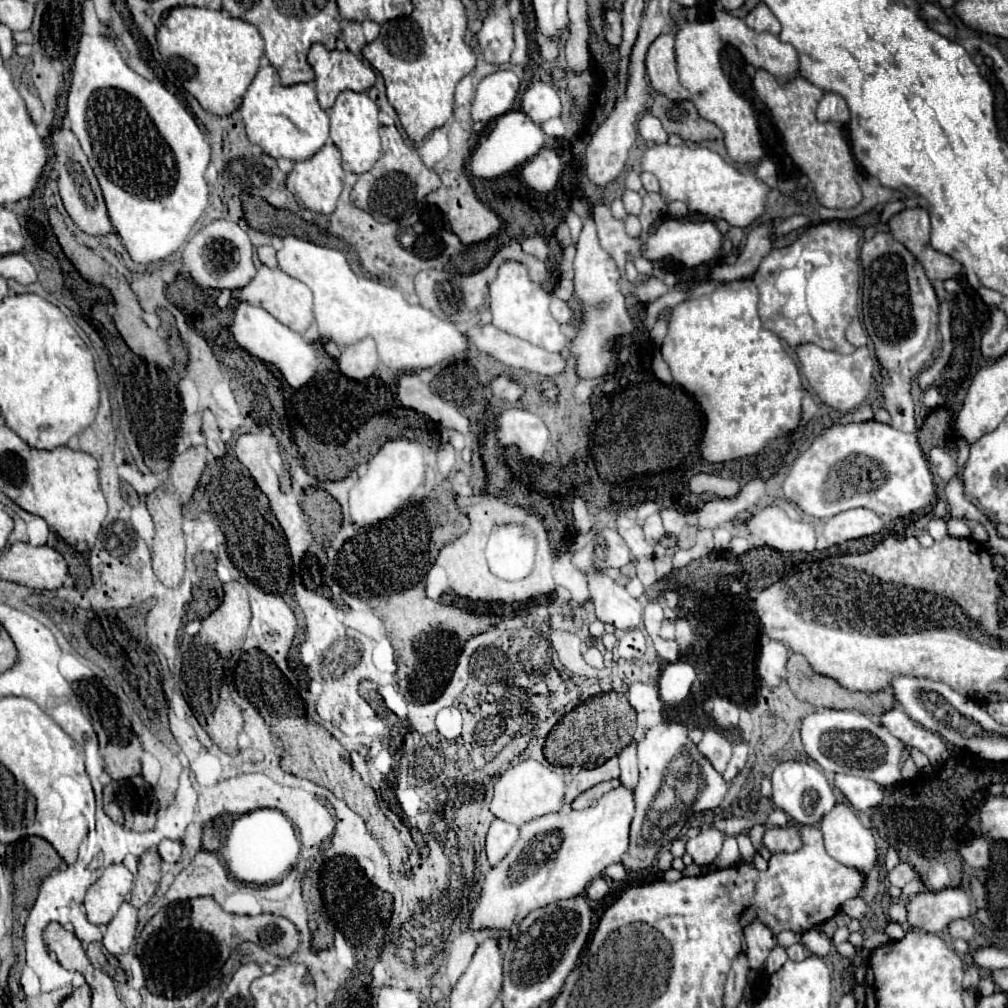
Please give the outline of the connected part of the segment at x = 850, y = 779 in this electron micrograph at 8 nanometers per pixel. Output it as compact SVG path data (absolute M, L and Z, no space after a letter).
M836 774L834 784L842 790L842 794L850 800L856 810L876 808L884 798L884 788L868 778L852 776L852 774Z

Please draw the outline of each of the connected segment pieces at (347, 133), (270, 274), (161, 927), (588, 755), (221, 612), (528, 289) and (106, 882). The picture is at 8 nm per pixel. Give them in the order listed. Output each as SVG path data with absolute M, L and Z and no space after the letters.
M344 90L338 94L334 106L328 110L330 116L330 138L342 152L342 168L346 172L362 174L368 172L380 156L380 134L378 134L378 106L366 92Z
M260 266L254 280L246 288L232 290L232 296L238 298L240 302L248 302L248 304L264 308L278 322L282 322L284 326L288 326L294 332L304 332L314 322L310 288L306 288L306 284L294 280L292 276L286 276L286 272L282 272L282 270L272 270L268 266Z
M202 896L164 906L144 926L136 944L136 956L140 958L144 968L146 988L152 994L182 998L206 986L220 972L230 952L246 940L260 944L268 952L288 960L298 948L298 930L290 920L274 914L228 914L210 896Z
M608 692L590 698L568 712L548 734L544 756L552 766L572 766L576 762L588 770L598 768L632 742L636 727L636 712L628 704L626 696Z
M234 580L226 582L220 606L208 618L202 620L202 628L198 632L198 644L214 648L218 656L230 656L232 650L238 650L242 646L248 624L250 624L250 606L244 586Z
M506 260L500 264L494 282L490 284L490 312L492 324L516 338L532 342L548 352L562 352L568 348L568 338L562 334L560 324L550 314L552 292L546 292L542 284L536 284L528 276L528 268L518 260Z
M112 864L104 874L88 888L84 906L88 920L96 926L108 924L124 902L124 894L130 892L134 876L124 864Z

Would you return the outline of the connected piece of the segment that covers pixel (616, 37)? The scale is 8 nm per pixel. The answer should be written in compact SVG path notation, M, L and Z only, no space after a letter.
M608 10L604 22L606 22L604 24L604 34L606 34L608 44L618 48L622 44L622 20L620 20L620 14L616 10Z

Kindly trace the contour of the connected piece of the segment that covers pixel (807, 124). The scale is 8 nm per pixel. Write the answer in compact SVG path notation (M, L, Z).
M758 70L754 76L754 90L758 98L770 108L776 128L784 138L786 152L794 160L794 164L810 178L818 204L836 210L848 210L860 204L862 190L854 178L856 164L850 152L848 142L842 136L842 130L832 122L820 122L816 118L816 108L824 90L814 86L804 78L796 78L790 84L782 86L774 76L766 70Z

